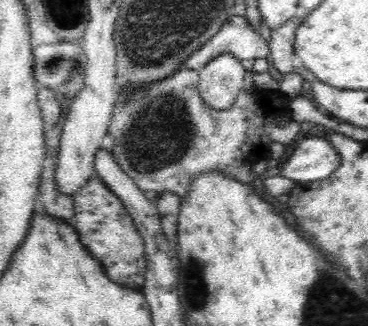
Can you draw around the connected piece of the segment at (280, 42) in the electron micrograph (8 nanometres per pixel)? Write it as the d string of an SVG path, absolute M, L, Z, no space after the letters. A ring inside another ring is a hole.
M293 16L283 25L272 30L269 59L282 75L293 72L295 31L303 21L304 18Z

